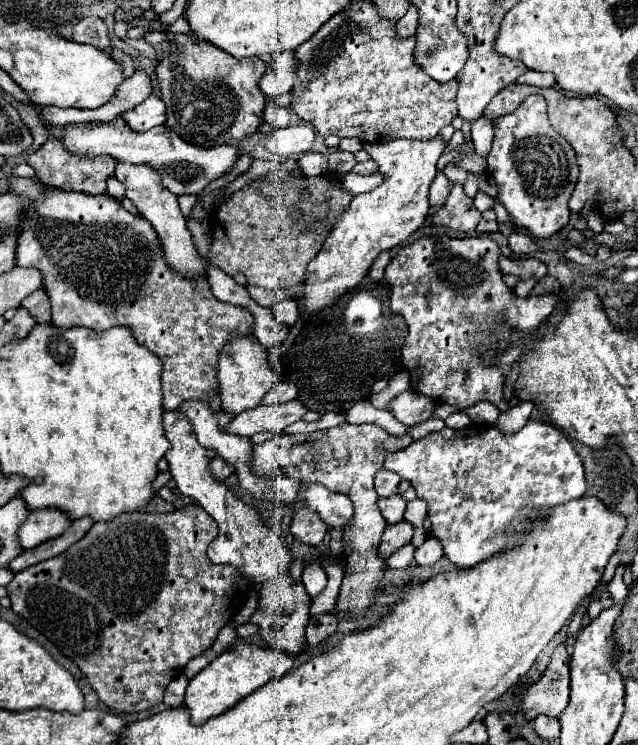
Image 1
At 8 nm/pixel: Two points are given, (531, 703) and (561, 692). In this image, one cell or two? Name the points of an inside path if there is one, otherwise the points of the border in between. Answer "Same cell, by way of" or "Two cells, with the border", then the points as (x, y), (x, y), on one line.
Same cell, by way of (563, 695)

